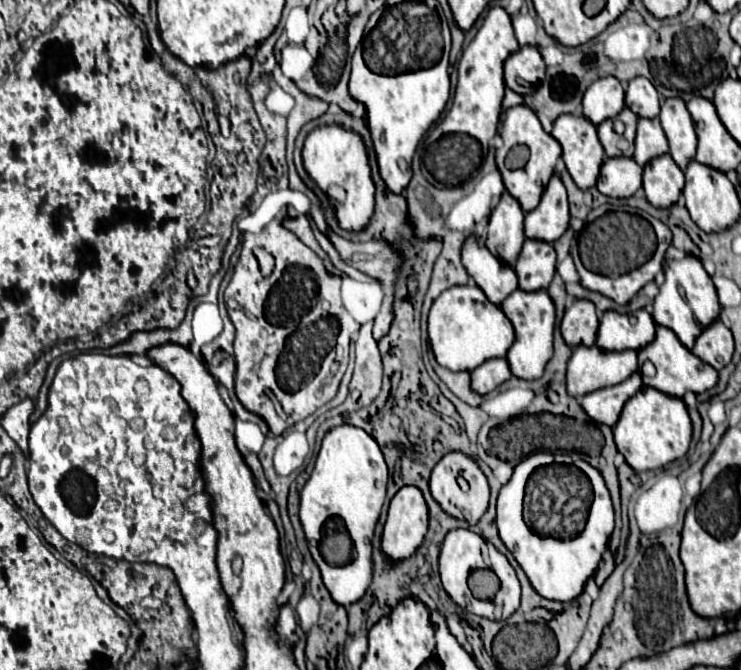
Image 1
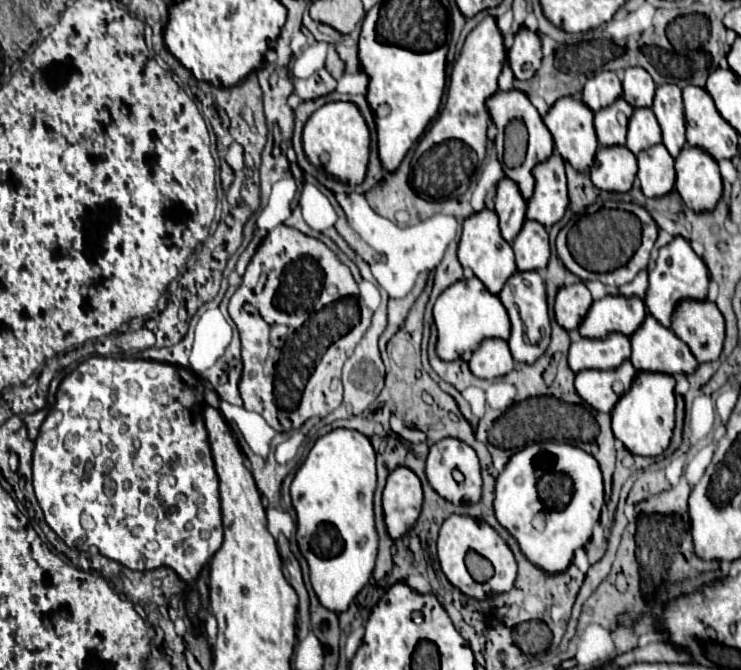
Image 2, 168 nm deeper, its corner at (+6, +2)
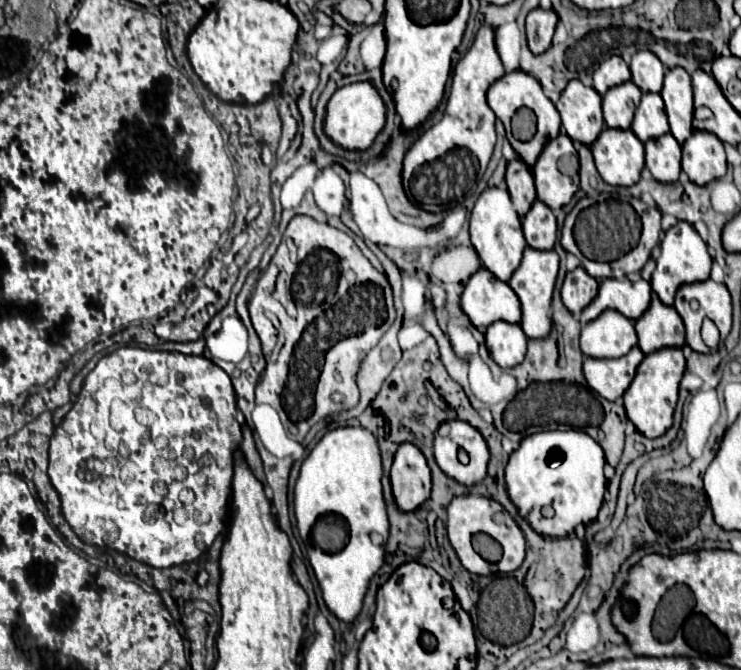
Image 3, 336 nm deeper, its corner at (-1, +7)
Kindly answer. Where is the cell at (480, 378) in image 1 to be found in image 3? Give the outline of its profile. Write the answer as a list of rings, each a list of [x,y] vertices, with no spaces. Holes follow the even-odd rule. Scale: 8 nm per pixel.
[[[497,320],[485,330],[489,354],[501,368],[511,368],[523,362],[527,350],[527,336],[519,324]]]

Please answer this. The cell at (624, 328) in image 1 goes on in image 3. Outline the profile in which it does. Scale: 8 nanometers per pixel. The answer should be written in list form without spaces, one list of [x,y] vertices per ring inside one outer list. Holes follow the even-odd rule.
[[[605,278],[599,286],[597,296],[593,302],[581,312],[581,324],[587,324],[595,320],[603,310],[611,308],[621,314],[625,314],[631,320],[637,320],[651,302],[651,284],[643,278],[631,282],[631,280],[617,280],[617,278]]]

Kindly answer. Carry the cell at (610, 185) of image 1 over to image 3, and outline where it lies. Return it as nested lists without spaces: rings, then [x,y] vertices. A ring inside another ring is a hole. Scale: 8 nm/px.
[[[605,128],[591,152],[601,178],[613,186],[633,186],[645,166],[643,142],[631,130]]]

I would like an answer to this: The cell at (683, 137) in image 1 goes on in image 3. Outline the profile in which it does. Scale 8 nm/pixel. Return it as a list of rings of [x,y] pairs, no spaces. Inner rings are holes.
[[[671,68],[665,72],[665,82],[661,96],[665,100],[665,110],[669,116],[671,134],[683,144],[693,134],[693,88],[691,76],[683,68]]]

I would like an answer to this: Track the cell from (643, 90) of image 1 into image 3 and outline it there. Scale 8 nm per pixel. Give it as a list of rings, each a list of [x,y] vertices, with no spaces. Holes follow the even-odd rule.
[[[639,50],[637,54],[633,54],[629,68],[633,74],[633,82],[643,92],[661,92],[663,64],[651,50]]]

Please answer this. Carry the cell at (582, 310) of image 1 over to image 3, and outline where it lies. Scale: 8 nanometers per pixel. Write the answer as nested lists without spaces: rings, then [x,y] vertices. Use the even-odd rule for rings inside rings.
[[[575,268],[573,272],[567,272],[563,288],[561,288],[561,296],[563,296],[563,304],[575,314],[579,316],[581,310],[595,298],[599,284],[593,276],[589,276],[585,272],[585,268]]]

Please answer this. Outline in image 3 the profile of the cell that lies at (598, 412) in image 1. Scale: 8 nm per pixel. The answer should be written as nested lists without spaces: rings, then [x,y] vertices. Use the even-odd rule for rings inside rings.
[[[633,346],[629,354],[621,358],[611,360],[597,360],[597,358],[585,358],[583,362],[583,374],[587,378],[587,384],[601,394],[607,400],[619,400],[623,392],[629,388],[637,366],[645,354],[639,346]]]

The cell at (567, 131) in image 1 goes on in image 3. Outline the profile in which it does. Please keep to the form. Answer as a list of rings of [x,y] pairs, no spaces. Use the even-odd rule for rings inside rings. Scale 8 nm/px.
[[[571,80],[561,92],[555,108],[561,114],[563,128],[573,142],[593,144],[595,136],[605,128],[601,112],[601,96],[593,86]]]

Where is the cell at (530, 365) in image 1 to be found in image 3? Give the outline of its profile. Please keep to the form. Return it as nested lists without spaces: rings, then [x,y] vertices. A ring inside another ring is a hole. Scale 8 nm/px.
[[[527,246],[523,252],[521,266],[513,272],[509,280],[509,286],[515,290],[515,294],[521,300],[521,308],[523,308],[521,328],[529,338],[543,338],[551,330],[549,308],[551,308],[551,294],[553,294],[557,270],[559,270],[559,256],[555,250],[535,250]]]

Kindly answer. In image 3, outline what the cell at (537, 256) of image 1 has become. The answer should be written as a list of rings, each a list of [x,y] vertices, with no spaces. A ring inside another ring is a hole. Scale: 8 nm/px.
[[[535,200],[531,210],[523,216],[523,232],[531,248],[551,250],[557,240],[557,220],[553,210],[541,200]]]

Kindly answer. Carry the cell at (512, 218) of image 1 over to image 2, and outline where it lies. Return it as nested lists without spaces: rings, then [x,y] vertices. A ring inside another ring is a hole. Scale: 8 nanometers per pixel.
[[[506,177],[498,183],[498,193],[494,199],[494,213],[498,215],[500,235],[504,237],[504,241],[512,243],[524,225],[526,201],[520,197],[516,183],[508,181]]]

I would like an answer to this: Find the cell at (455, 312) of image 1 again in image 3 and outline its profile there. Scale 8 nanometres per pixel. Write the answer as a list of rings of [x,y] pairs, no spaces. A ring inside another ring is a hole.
[[[481,268],[467,282],[461,306],[471,318],[471,324],[485,330],[495,320],[521,322],[521,302],[507,282],[495,278],[487,268]]]

